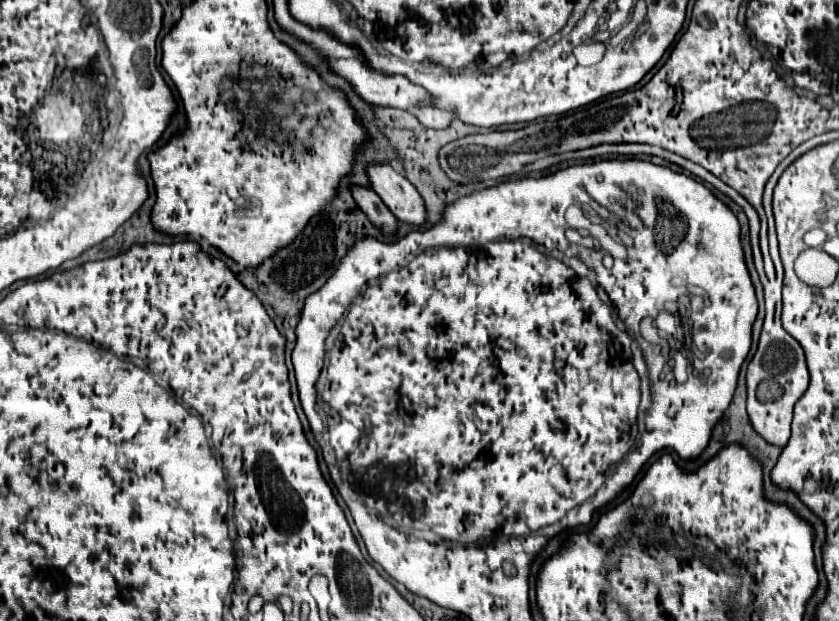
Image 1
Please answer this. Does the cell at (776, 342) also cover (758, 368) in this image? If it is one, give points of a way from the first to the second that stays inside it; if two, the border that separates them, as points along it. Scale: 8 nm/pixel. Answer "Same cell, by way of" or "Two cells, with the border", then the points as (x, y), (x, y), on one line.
Same cell, by way of (762, 374)

